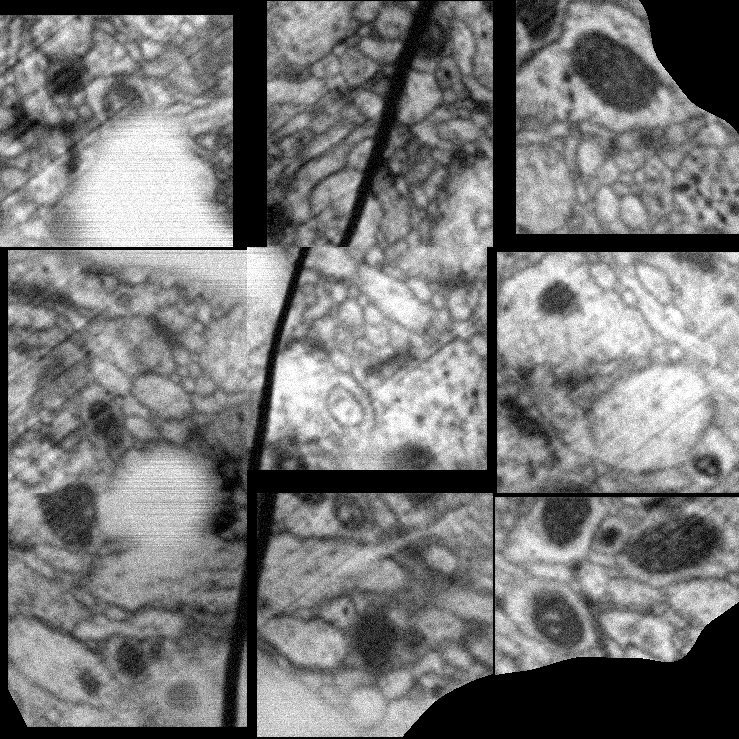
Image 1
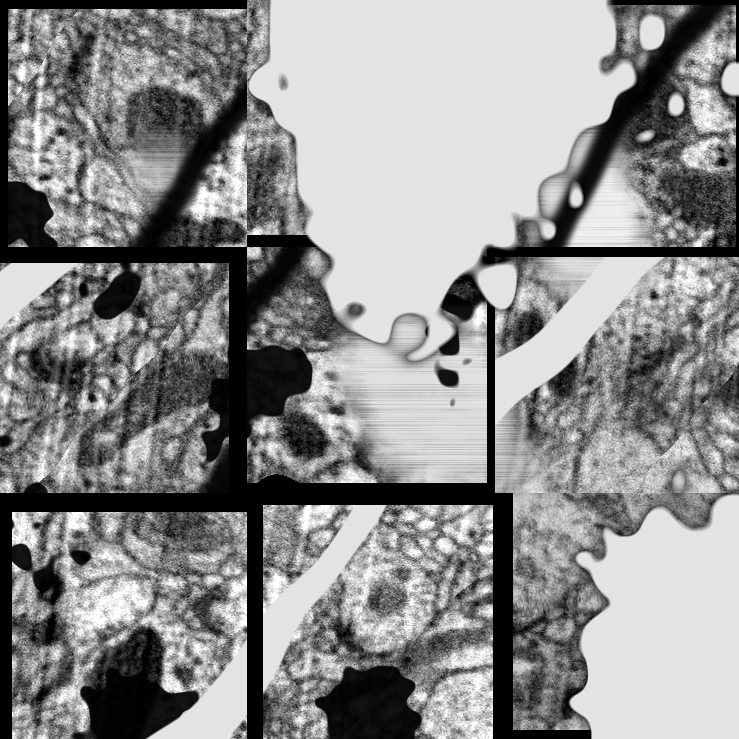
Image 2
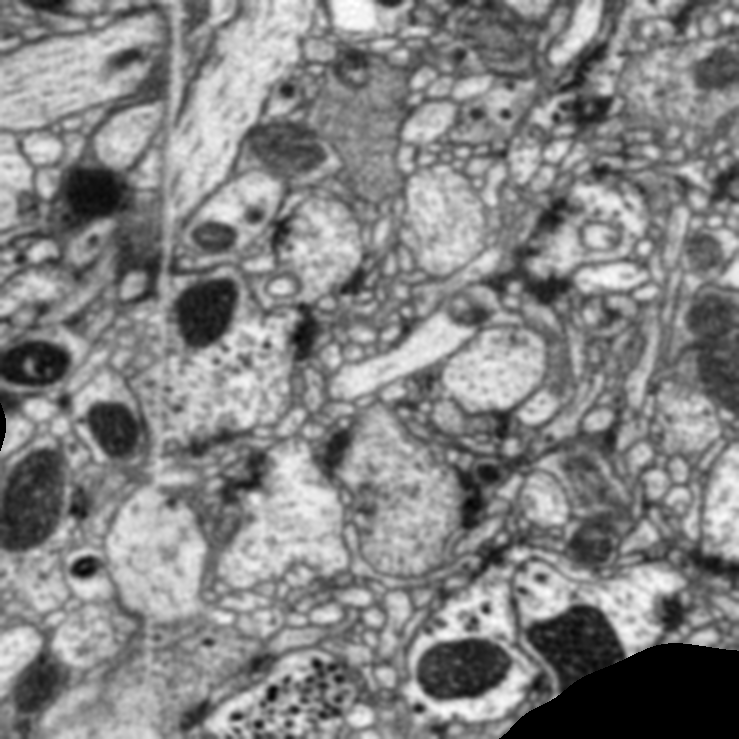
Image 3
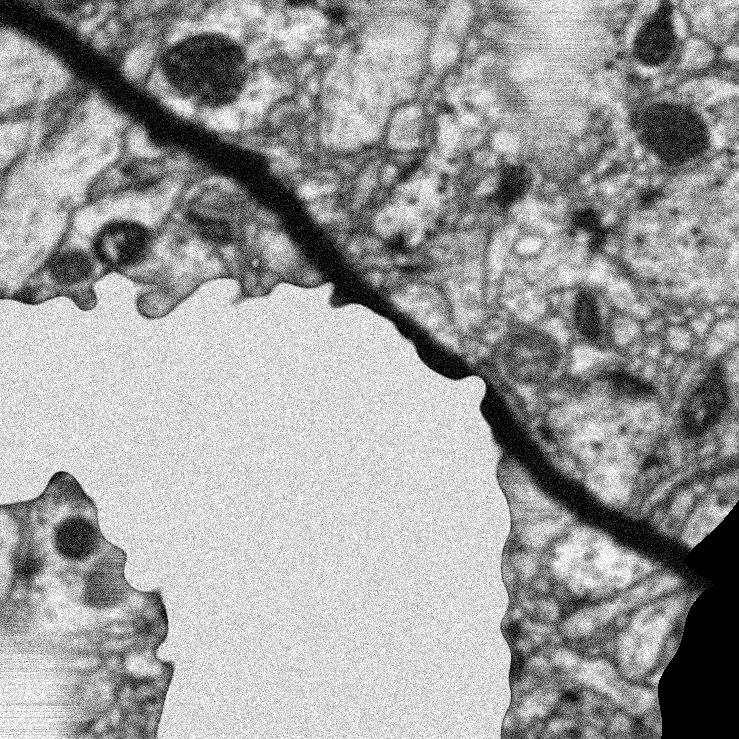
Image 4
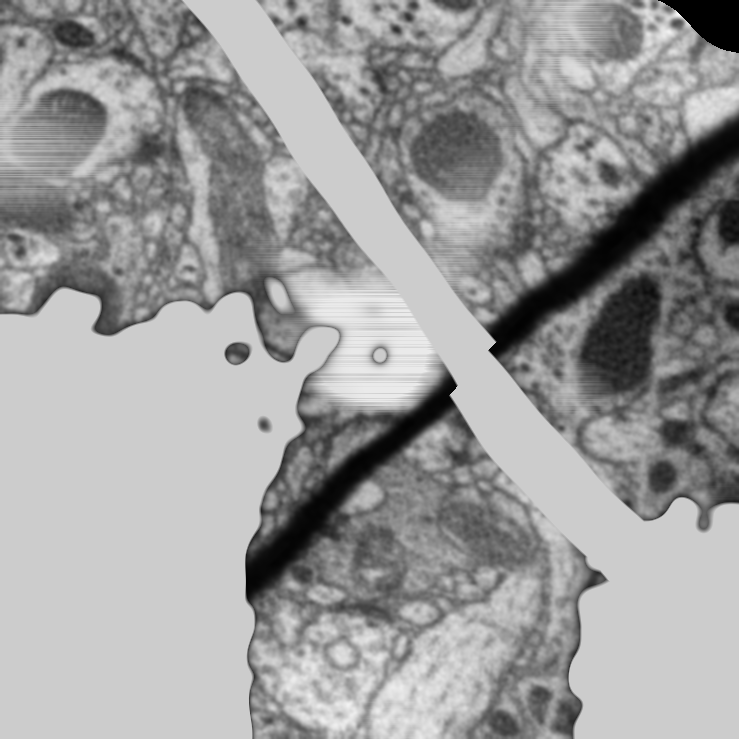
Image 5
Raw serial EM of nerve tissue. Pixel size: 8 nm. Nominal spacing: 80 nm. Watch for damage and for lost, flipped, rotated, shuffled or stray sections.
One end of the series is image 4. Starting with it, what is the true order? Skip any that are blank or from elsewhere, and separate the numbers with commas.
4, 1, 3, 2, 5

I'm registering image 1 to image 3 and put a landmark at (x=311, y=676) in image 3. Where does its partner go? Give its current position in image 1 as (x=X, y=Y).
(x=700, y=197)

